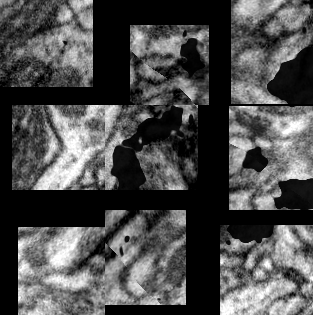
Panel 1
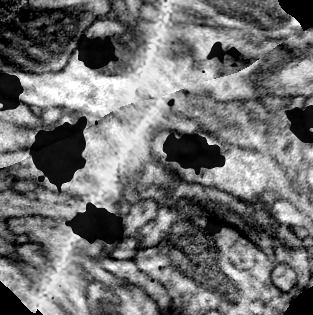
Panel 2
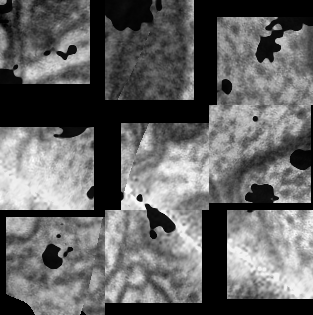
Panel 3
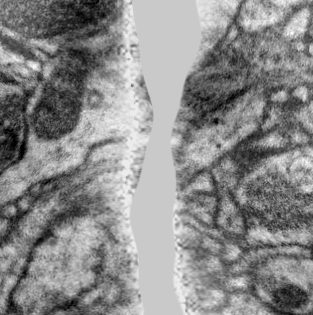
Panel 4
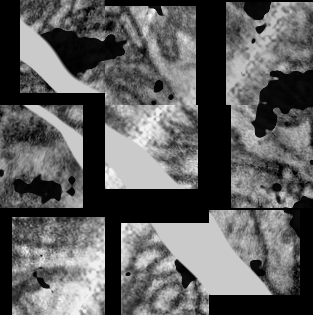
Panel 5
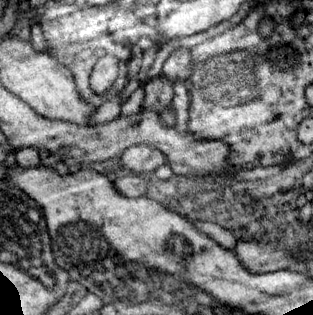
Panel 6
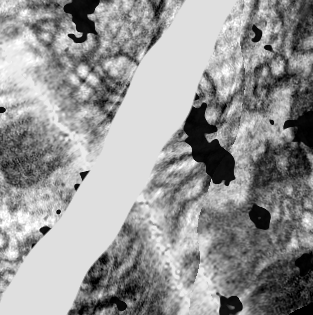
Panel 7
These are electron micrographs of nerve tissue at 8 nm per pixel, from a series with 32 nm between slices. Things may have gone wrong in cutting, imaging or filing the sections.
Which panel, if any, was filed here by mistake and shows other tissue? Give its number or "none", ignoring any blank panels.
3

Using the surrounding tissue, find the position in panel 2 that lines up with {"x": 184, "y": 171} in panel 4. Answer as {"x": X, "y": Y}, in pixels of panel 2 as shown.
{"x": 163, "y": 171}

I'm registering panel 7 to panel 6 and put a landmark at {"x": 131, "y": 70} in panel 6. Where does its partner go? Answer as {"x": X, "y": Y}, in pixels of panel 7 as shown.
{"x": 96, "y": 81}

